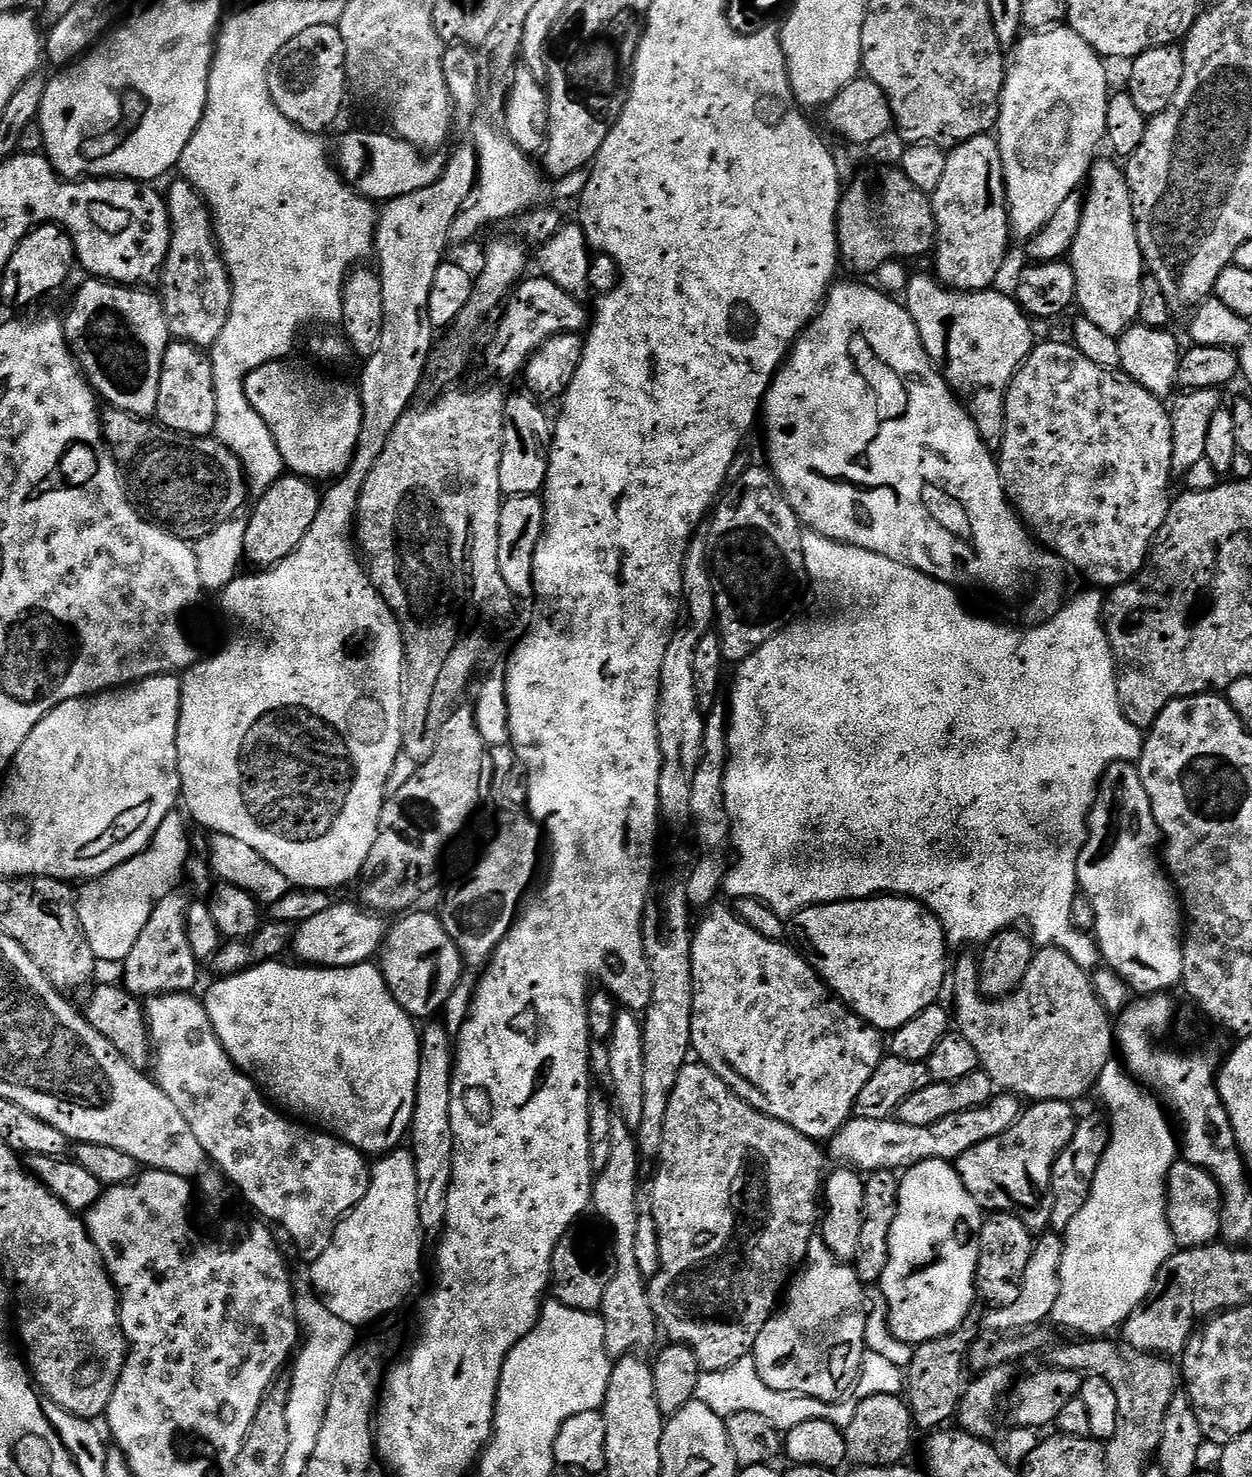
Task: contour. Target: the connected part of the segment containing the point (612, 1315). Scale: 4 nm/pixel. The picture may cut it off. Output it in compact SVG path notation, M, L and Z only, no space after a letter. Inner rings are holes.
M619 1118L613 1119L612 1137L610 1138L610 1159L606 1168L597 1173L592 1185L592 1203L593 1211L605 1221L602 1221L611 1232L613 1252L615 1254L614 1278L610 1278L610 1286L606 1286L606 1298L602 1298L598 1309L598 1315L604 1319L604 1337L606 1338L606 1350L608 1355L613 1358L621 1358L639 1353L639 1348L648 1348L658 1336L658 1325L656 1315L652 1309L652 1303L648 1297L649 1281L645 1279L642 1270L639 1269L636 1259L636 1236L637 1220L640 1213L638 1207L638 1180L640 1178L640 1163L642 1157L640 1154L640 1145L636 1143L633 1129L627 1128Z

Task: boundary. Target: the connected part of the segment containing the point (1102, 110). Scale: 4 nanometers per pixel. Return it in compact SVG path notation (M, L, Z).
M1053 26L1043 30L1029 31L1020 38L1015 45L1014 51L1016 53L1013 56L1011 53L1010 63L1006 68L1003 94L1000 95L998 139L1000 141L1000 157L1004 163L1004 189L1008 192L1008 219L1011 220L1013 233L1017 237L1031 238L1040 233L1042 226L1046 226L1046 222L1050 222L1050 217L1057 212L1059 204L1065 198L1070 198L1070 194L1077 192L1081 185L1087 181L1092 165L1098 159L1096 151L1099 150L1100 144L1102 148L1108 135L1106 130L1106 112L1108 110L1110 91L1108 92L1108 72L1104 69L1105 61L1100 53L1094 51L1070 26Z

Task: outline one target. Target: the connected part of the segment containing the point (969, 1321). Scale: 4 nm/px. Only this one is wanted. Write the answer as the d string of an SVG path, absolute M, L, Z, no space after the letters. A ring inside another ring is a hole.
M981 1303L973 1304L970 1314L961 1322L959 1327L940 1339L932 1339L928 1343L917 1345L913 1349L911 1362L906 1370L906 1396L909 1401L909 1408L912 1411L913 1425L920 1431L932 1432L943 1427L951 1417L957 1415L960 1407L960 1400L963 1396L965 1380L962 1380L964 1364L966 1368L966 1359L971 1351L973 1344L979 1341L980 1332L982 1333L983 1320L986 1315L985 1307Z

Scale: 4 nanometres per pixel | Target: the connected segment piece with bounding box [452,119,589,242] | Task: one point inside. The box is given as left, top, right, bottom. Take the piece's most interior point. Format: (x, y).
(508, 184)

